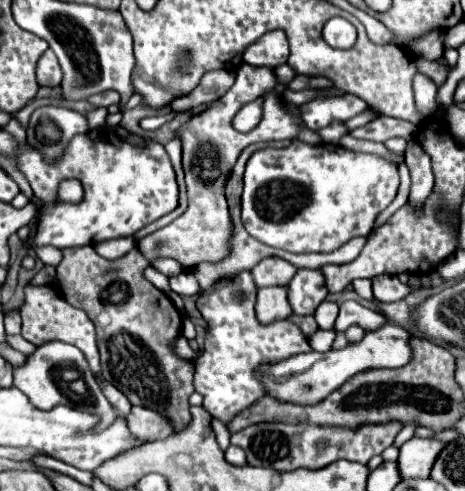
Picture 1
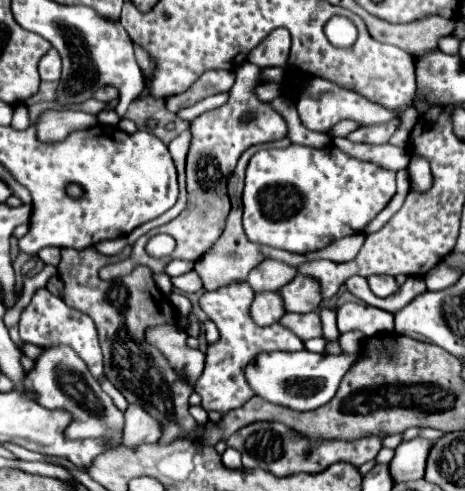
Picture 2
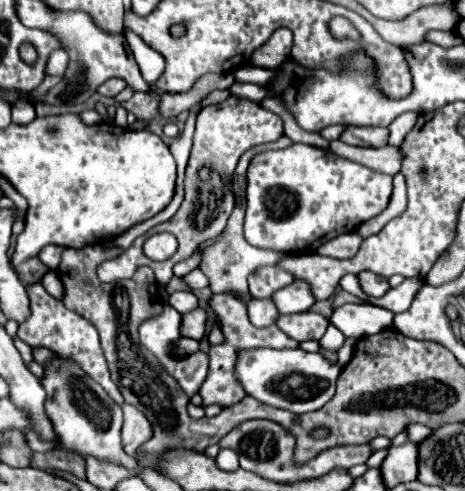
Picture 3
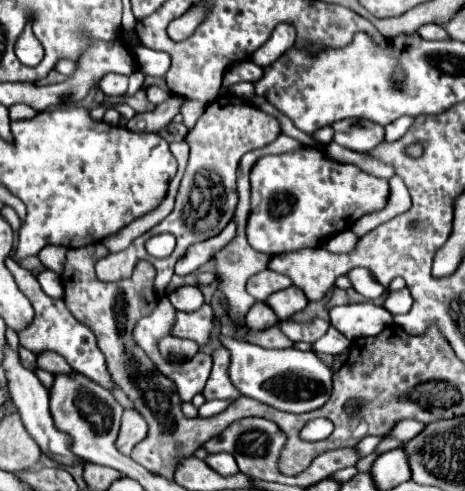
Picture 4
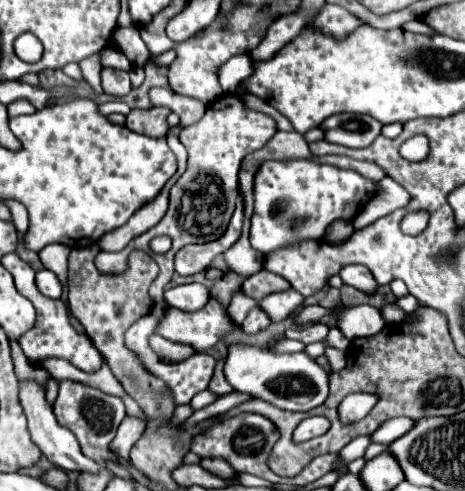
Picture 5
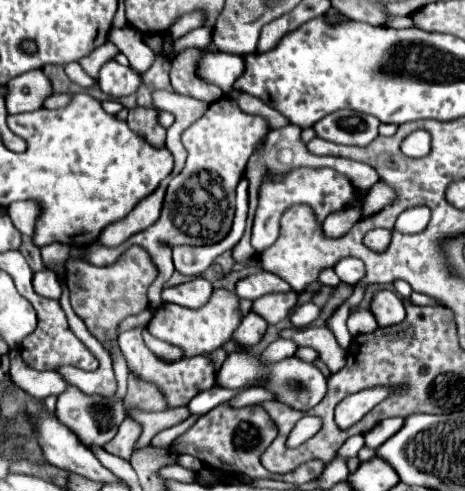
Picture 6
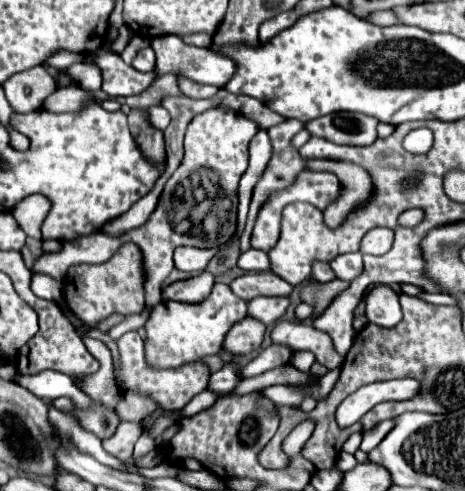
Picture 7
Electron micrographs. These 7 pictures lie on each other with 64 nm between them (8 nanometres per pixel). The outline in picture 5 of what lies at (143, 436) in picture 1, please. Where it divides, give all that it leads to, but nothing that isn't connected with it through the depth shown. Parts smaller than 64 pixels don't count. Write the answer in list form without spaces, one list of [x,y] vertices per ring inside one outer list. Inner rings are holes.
[[[126,416],[118,428],[116,438],[110,442],[110,450],[114,454],[118,454],[120,458],[128,458],[130,448],[140,440],[140,436],[144,434],[144,422],[138,418],[130,418]]]

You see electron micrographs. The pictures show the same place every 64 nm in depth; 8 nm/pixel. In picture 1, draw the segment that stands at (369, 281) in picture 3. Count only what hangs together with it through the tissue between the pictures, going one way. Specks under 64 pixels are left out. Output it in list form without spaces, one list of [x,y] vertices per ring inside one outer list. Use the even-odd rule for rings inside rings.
[[[376,276],[372,278],[372,288],[376,294],[378,302],[396,302],[402,300],[404,296],[408,296],[410,288],[406,284],[400,284],[396,276]]]

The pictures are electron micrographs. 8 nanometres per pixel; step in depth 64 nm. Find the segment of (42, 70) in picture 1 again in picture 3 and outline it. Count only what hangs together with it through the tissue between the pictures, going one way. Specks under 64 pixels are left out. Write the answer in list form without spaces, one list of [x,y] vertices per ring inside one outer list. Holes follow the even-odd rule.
[[[52,52],[52,56],[48,58],[48,66],[46,66],[46,74],[54,74],[54,76],[64,76],[68,68],[68,54],[66,52]]]

